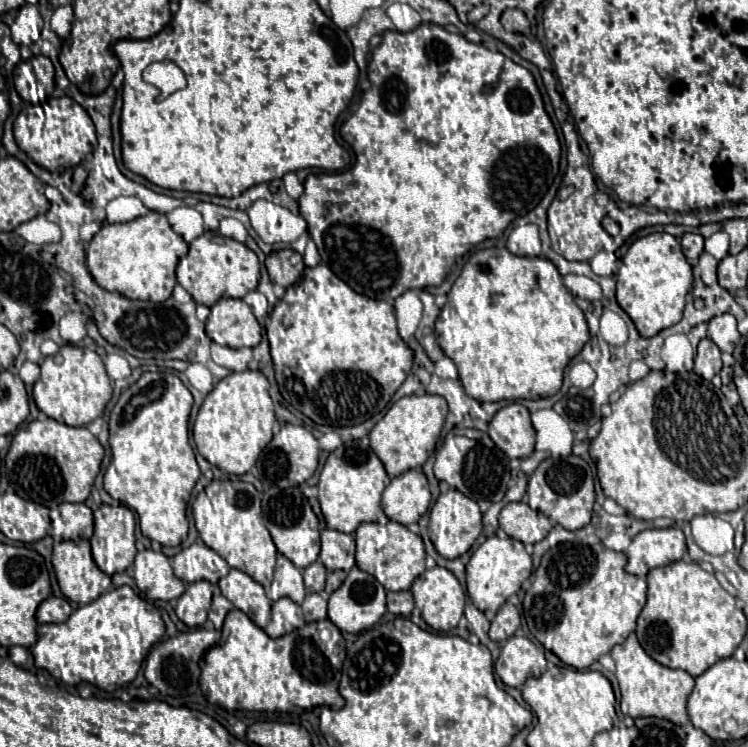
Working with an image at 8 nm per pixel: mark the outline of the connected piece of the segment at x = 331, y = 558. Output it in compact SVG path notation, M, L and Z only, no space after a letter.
M324 530L322 532L322 550L320 562L326 570L344 570L350 572L354 568L354 536L338 532L338 530Z

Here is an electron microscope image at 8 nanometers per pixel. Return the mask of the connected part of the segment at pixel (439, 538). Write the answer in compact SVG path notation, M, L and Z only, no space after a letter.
M448 490L446 494L440 494L440 498L434 502L430 510L430 524L428 524L430 540L440 556L458 558L466 554L480 536L480 532L482 532L482 512L474 500L466 498L458 490Z

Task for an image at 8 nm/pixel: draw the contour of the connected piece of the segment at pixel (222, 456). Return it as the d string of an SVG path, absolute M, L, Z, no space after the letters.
M246 370L228 374L206 396L196 416L192 436L198 452L212 466L228 474L242 476L256 464L262 448L272 440L272 426L276 422L268 388L270 384L262 372Z

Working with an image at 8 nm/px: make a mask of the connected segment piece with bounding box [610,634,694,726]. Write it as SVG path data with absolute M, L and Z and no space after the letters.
M630 634L624 644L618 644L612 648L610 656L616 662L616 678L620 686L620 708L622 714L632 718L662 718L670 720L678 726L684 726L688 722L686 714L686 700L694 688L694 678L684 670L672 670L656 660L652 660L642 646L638 644L636 634Z

